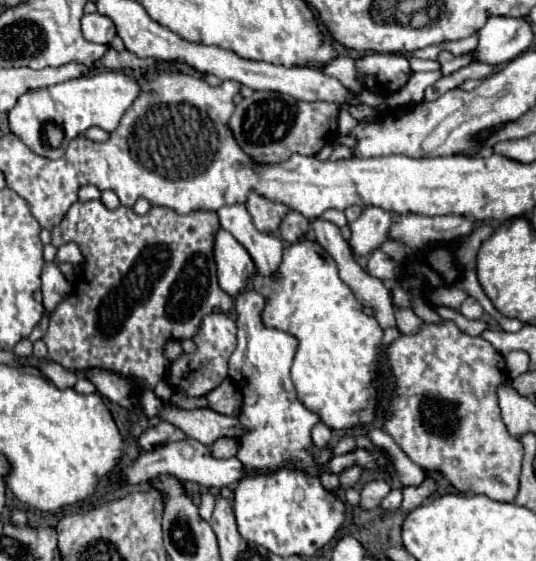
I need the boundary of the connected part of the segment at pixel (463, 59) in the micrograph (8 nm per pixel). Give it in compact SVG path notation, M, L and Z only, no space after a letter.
M441 52L441 54L439 54L439 58L437 58L437 62L441 64L443 74L445 74L445 76L449 76L451 72L455 72L455 70L459 70L459 68L467 66L467 64L471 62L471 54L463 54L463 56L451 56L449 52Z

